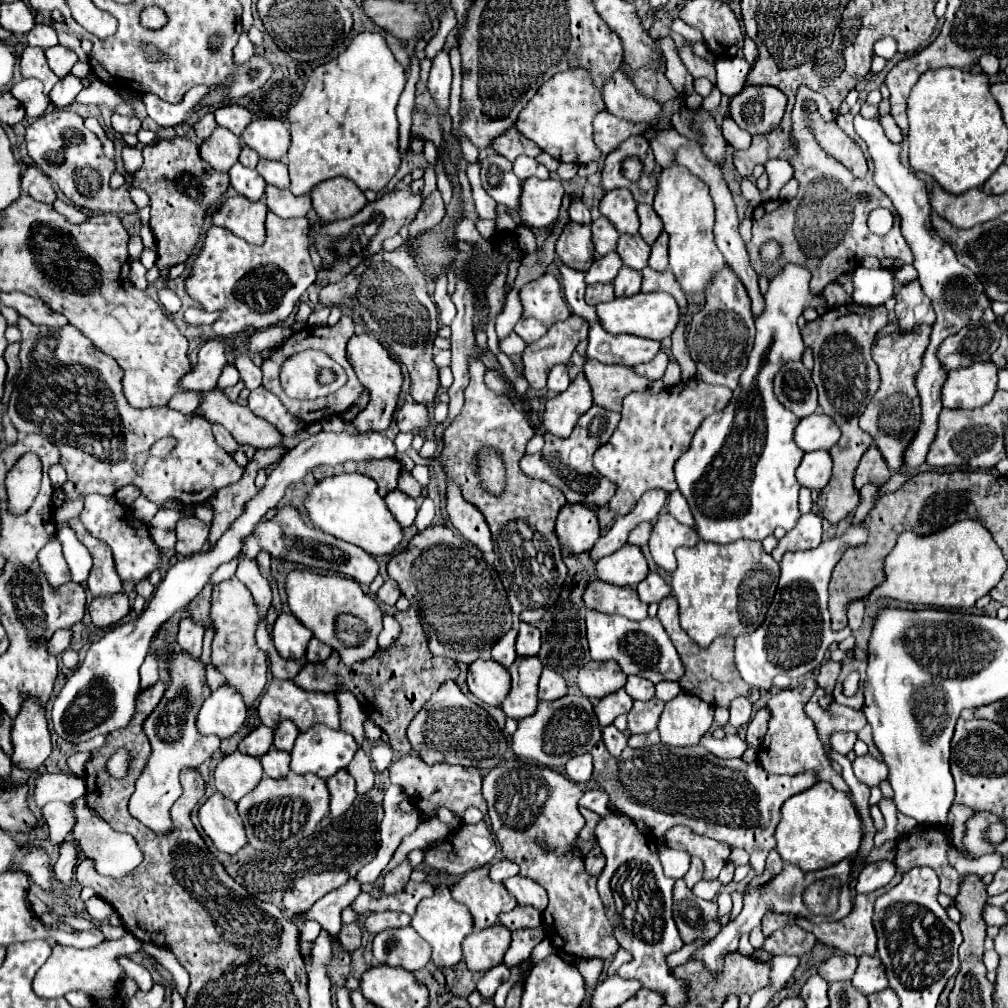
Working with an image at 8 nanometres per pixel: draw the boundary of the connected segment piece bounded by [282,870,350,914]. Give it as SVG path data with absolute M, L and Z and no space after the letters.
M326 870L326 872L316 872L308 874L300 880L294 882L294 888L284 894L284 908L288 914L296 912L306 912L320 896L326 896L330 890L340 888L342 884L348 882L348 872L346 870Z

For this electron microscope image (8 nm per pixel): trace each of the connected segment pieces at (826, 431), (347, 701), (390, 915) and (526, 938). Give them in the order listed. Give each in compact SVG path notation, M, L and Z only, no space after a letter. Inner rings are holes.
M812 414L798 422L794 432L794 442L804 452L830 450L840 438L840 428L826 414Z
M346 690L336 692L338 702L340 702L340 730L348 732L354 736L356 744L362 744L366 740L364 736L364 722L366 722L366 714L360 706L360 702Z
M374 912L366 918L364 928L372 934L378 934L382 930L400 928L400 926L408 926L408 924L410 924L408 914L402 914L402 912Z
M538 926L538 928L524 928L524 930L516 930L512 932L512 944L510 948L506 950L506 956L504 956L504 964L508 968L520 964L522 960L530 958L534 946L538 942L542 942L546 938L544 934L544 928Z

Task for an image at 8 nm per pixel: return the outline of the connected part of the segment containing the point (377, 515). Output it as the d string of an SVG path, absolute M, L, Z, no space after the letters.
M338 474L320 480L310 490L304 506L316 528L360 546L370 556L390 556L404 540L404 528L394 520L384 498L378 496L376 482L364 474Z

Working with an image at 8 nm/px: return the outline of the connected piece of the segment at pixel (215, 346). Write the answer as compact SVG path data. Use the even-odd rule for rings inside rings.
M208 340L198 352L198 364L180 380L180 390L210 390L216 386L218 376L226 364L226 344L220 340Z

